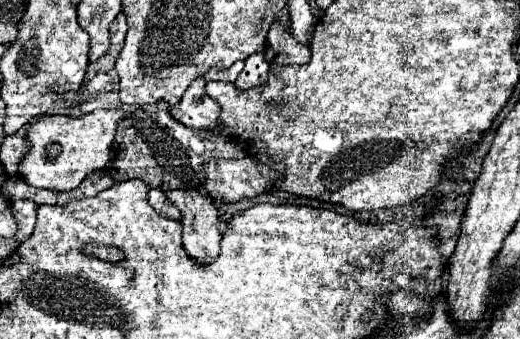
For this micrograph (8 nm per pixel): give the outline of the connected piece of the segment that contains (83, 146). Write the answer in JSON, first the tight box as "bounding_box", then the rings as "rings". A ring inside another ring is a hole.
{"bounding_box":[19,108,125,192],"rings":[[[121,108],[95,110],[81,118],[43,116],[39,122],[31,124],[29,128],[29,134],[27,134],[29,152],[27,152],[27,158],[21,160],[19,164],[19,178],[35,188],[49,188],[49,190],[59,190],[59,192],[77,188],[87,174],[107,166],[111,142],[123,118],[125,118],[125,112]],[[53,142],[61,144],[61,154],[55,158],[55,162],[45,158],[45,150]]]}

